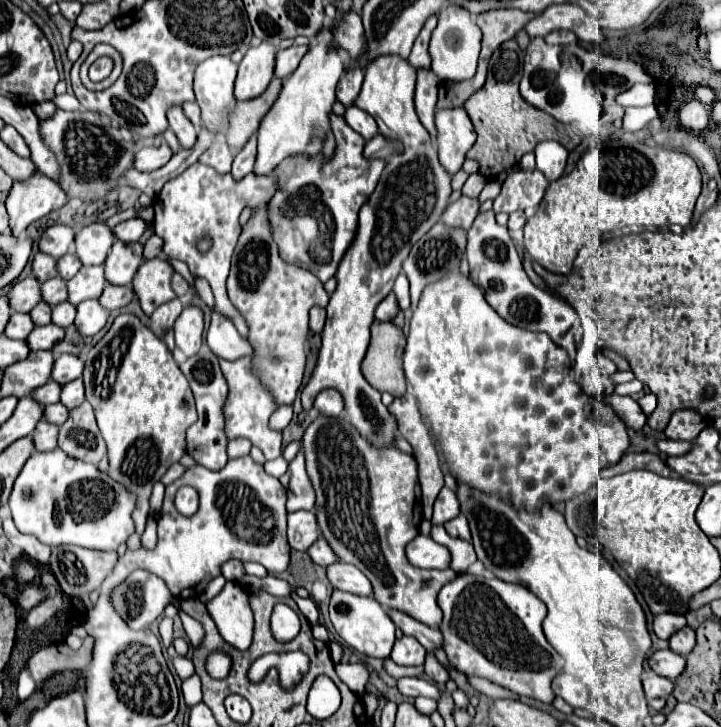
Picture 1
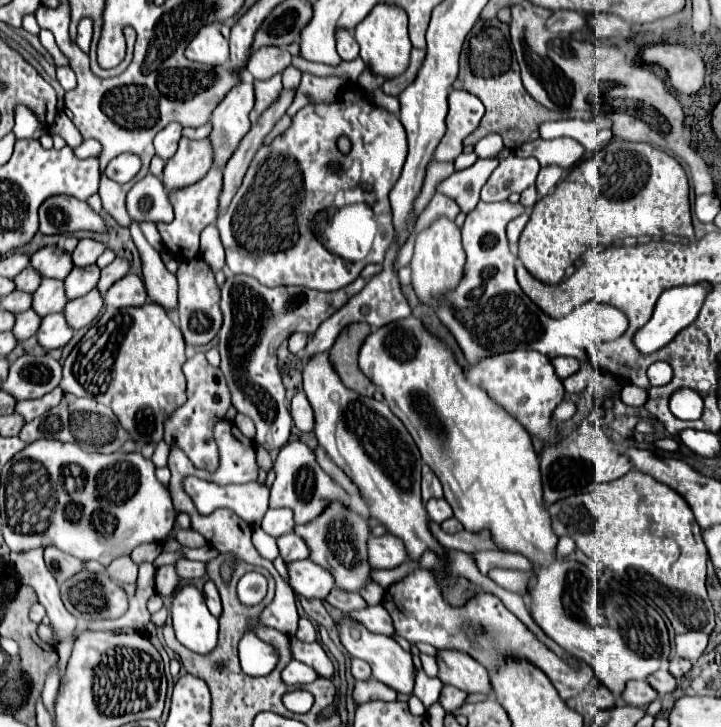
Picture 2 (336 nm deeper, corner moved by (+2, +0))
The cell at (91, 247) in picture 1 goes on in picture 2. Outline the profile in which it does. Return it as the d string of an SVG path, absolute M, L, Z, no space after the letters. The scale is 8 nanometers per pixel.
M45 246L37 250L31 256L31 266L43 278L61 278L61 280L65 280L65 276L69 276L69 272L73 270L71 256L59 246Z

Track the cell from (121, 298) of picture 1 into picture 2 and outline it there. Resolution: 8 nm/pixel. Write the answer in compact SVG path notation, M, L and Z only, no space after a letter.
M93 288L89 294L71 300L65 306L67 324L75 330L89 326L97 318L97 314L101 312L101 308L103 308L103 294L97 292L97 288Z

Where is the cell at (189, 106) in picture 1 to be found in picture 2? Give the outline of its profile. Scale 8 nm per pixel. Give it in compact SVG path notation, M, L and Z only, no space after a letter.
M171 122L169 126L165 126L157 136L155 136L155 152L159 158L169 160L175 152L177 152L177 142L181 138L181 130L183 126L177 122Z

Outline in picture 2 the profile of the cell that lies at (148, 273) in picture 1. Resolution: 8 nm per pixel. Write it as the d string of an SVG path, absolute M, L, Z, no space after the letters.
M127 274L125 278L117 280L107 292L105 292L105 304L123 308L123 306L143 306L147 302L147 290L145 282L137 274Z

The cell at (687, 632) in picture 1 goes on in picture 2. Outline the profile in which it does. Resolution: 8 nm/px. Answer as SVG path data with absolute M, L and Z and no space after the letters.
M671 658L671 662L669 662L669 672L671 672L675 678L681 678L681 676L685 676L689 670L691 670L691 662L689 662L689 660Z

